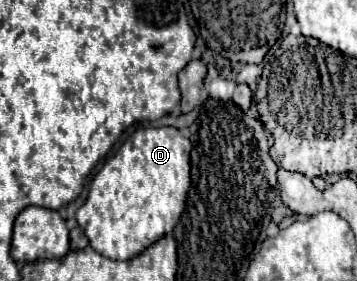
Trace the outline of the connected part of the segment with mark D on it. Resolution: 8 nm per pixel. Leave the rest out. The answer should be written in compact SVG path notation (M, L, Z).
M144 127L104 163L86 203L76 211L94 251L108 259L132 259L174 229L190 189L190 149L190 141L174 127Z

